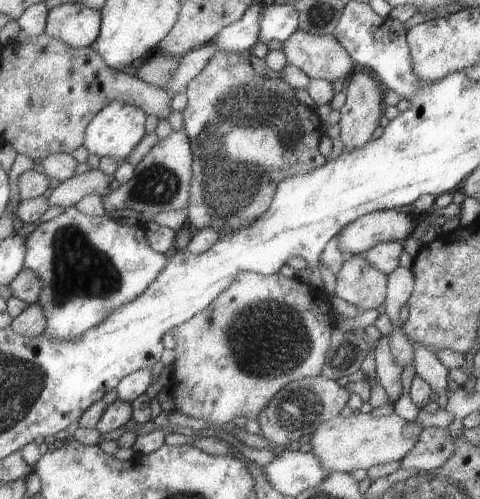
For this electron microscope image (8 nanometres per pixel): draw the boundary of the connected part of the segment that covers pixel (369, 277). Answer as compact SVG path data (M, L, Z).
M364 253L344 256L335 274L334 296L356 305L359 312L376 308L384 300L386 278L364 258Z

